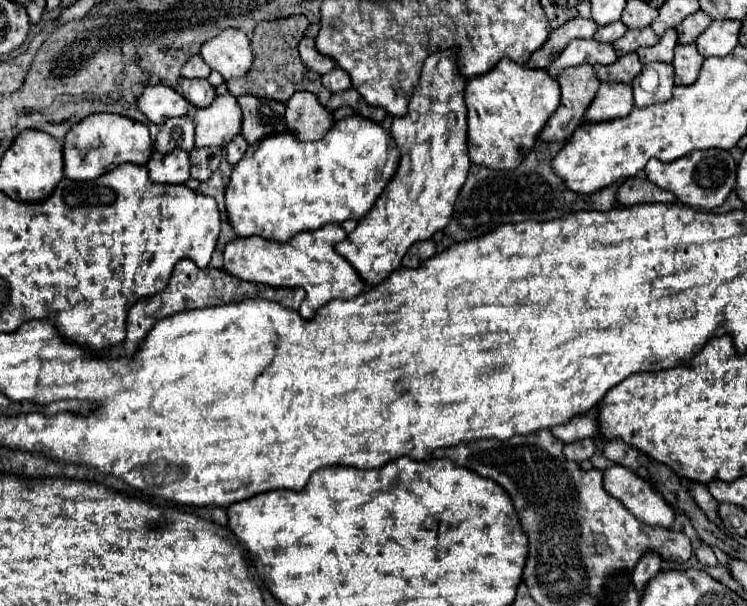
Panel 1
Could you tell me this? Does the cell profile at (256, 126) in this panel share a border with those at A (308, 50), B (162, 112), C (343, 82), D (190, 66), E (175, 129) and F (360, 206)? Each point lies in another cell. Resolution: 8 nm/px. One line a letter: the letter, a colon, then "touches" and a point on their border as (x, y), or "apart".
A: apart
B: apart
C: apart
D: apart
E: apart
F: touches (268, 135)

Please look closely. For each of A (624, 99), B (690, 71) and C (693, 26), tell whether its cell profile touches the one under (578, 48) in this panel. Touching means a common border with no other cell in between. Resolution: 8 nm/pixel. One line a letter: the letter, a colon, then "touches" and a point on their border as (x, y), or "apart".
A: apart
B: apart
C: apart

